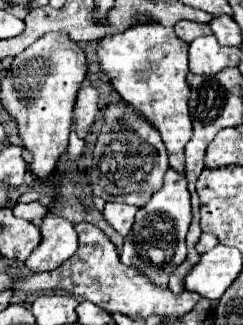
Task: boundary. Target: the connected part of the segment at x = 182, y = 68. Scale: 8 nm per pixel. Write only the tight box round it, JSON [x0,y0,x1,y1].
[99,23,193,173]

